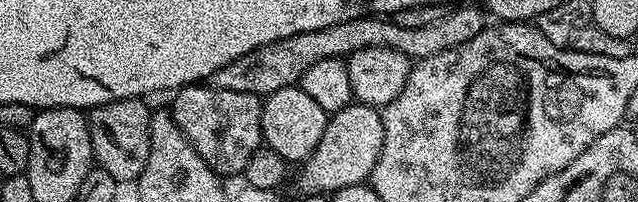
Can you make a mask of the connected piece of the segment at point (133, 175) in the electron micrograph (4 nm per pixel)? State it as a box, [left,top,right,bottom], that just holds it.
[87,97,152,183]

